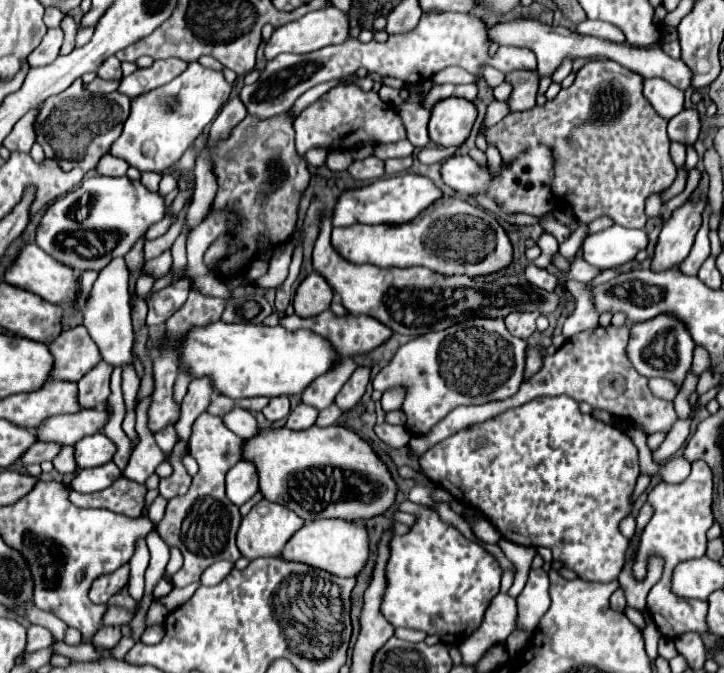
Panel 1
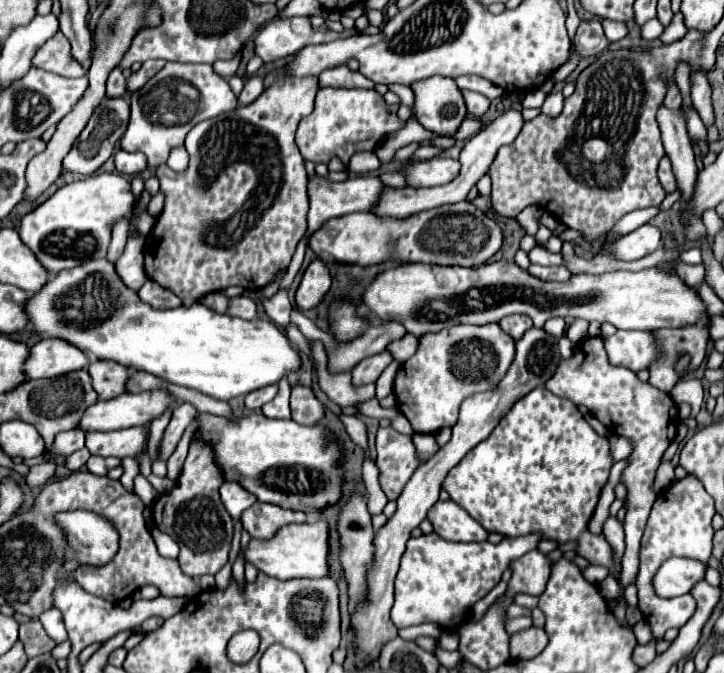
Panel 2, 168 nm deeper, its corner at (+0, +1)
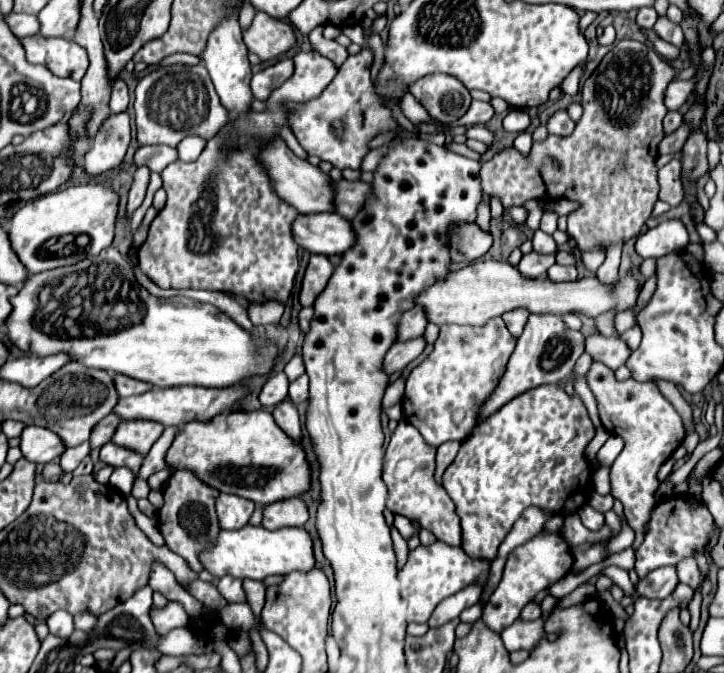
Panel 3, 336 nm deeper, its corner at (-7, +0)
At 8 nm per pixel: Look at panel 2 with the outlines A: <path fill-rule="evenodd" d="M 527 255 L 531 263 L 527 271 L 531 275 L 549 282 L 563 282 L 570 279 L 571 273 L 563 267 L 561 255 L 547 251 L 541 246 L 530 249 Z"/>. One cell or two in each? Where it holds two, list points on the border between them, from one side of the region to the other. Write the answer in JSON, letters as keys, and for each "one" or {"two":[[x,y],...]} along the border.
{"A":{"two":[[531,264],[547,265],[562,266]]}}

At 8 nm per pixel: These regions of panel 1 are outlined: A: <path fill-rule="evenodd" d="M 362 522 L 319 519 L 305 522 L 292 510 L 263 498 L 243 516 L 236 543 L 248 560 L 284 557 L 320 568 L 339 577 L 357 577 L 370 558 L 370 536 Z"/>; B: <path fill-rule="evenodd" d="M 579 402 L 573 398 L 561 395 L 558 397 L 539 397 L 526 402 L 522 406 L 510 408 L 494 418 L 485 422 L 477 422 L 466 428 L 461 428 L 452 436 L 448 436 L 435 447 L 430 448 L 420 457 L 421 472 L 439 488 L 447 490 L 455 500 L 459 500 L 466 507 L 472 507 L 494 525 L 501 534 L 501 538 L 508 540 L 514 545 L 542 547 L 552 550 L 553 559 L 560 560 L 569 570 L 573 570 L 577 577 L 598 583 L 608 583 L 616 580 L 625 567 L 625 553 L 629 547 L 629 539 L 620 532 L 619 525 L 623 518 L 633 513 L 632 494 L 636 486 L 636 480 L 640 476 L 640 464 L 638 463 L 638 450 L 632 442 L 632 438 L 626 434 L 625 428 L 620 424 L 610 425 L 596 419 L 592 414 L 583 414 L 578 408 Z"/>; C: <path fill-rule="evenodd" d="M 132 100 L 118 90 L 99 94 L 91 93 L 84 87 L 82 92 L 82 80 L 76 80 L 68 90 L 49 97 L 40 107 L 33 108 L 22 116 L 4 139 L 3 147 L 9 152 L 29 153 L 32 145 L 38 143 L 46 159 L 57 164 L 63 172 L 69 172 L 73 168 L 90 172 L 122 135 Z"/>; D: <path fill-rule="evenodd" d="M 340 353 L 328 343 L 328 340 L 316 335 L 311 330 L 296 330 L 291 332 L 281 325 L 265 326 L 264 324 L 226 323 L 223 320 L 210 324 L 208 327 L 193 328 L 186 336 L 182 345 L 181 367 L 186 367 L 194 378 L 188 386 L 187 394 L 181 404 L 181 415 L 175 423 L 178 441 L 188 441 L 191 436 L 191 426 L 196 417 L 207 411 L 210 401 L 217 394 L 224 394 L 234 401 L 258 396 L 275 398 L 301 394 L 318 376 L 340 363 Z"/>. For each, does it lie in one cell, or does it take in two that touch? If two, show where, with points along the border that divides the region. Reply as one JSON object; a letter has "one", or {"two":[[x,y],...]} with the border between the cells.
{"A":{"two":[[304,523],[285,543],[281,555]]},"B":"one","C":{"two":[[37,108],[32,121],[36,142]]},"D":{"two":[[194,379],[200,376],[207,377],[217,393]]}}

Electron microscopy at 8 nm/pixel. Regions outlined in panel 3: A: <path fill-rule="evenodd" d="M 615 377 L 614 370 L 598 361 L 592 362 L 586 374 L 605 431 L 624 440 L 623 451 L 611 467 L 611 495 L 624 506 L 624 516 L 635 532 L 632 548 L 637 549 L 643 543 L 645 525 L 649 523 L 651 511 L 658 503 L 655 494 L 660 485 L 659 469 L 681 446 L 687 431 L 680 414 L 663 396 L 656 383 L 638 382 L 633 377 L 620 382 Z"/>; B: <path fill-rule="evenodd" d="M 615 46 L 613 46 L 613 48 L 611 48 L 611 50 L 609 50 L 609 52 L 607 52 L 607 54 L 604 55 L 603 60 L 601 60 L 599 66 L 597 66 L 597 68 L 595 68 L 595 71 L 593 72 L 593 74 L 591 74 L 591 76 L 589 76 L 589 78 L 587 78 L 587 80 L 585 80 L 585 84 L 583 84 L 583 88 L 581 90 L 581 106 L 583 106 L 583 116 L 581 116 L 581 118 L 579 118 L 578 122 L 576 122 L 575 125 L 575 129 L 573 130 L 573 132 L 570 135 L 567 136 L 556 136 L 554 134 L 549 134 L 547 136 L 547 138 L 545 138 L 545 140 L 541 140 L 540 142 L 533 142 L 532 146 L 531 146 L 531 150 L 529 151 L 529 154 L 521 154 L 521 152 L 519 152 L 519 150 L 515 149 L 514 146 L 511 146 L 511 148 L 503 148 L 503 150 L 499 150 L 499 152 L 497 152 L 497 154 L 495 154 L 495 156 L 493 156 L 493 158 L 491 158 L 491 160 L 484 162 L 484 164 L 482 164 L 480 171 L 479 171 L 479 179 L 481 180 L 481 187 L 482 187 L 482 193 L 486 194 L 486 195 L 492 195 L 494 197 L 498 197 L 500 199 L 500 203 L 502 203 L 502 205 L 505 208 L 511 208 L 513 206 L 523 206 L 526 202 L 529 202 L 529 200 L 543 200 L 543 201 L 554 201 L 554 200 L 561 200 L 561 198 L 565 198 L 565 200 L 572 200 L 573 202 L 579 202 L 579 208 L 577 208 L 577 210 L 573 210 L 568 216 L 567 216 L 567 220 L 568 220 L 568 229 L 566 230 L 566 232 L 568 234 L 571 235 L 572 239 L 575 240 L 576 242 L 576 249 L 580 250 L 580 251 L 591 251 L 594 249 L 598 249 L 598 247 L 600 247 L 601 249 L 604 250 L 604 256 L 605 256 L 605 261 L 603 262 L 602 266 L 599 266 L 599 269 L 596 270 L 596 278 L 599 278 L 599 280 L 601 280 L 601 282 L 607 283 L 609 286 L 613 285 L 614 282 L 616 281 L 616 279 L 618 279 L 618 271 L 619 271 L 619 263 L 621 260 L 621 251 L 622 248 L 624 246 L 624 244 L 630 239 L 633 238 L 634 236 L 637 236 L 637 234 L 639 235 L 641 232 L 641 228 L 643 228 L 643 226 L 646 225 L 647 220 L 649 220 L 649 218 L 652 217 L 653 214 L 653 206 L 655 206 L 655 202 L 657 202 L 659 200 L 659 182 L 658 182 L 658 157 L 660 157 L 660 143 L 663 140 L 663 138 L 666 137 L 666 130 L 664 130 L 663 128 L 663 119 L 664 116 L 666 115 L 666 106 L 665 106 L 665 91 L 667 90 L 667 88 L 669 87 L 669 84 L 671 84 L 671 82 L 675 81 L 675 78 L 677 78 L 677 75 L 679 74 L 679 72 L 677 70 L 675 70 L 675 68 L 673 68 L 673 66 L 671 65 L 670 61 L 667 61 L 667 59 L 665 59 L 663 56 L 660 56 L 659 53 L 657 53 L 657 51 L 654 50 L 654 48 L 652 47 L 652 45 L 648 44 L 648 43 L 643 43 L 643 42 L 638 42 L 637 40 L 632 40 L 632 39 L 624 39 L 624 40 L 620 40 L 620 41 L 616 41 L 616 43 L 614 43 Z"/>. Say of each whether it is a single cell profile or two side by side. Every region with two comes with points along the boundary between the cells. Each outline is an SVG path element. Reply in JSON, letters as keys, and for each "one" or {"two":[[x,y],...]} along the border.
{"A":"one","B":"one"}

